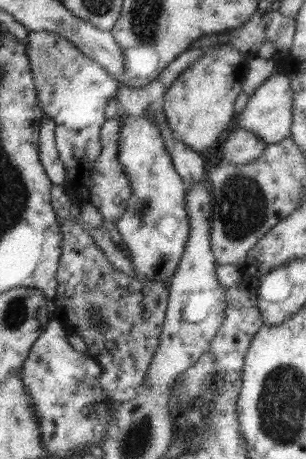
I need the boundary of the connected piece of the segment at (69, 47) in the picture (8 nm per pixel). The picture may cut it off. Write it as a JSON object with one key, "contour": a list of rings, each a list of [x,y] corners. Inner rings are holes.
{"contour":[[[29,31],[27,36],[26,52],[29,61],[31,61],[31,72],[34,85],[38,92],[38,99],[43,108],[43,112],[49,118],[55,121],[55,142],[59,158],[67,169],[67,178],[65,186],[73,201],[89,201],[89,189],[92,186],[91,173],[94,160],[99,156],[99,146],[101,146],[101,130],[105,126],[105,107],[107,102],[116,97],[117,91],[121,88],[120,82],[116,78],[111,78],[106,74],[105,69],[89,57],[85,57],[79,49],[76,48],[63,36],[49,32]]]}

